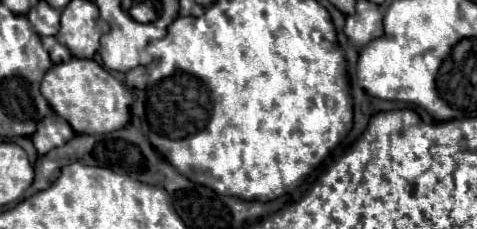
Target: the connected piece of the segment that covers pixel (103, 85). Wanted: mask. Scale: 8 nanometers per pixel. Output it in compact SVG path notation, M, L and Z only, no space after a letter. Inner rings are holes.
M72 58L70 62L54 64L46 72L40 90L56 114L60 114L78 134L114 132L124 128L130 120L132 92L94 60Z

